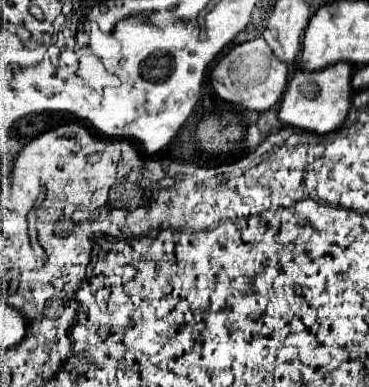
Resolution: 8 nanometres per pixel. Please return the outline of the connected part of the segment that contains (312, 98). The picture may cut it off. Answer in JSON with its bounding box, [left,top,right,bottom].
[279,62,351,134]

